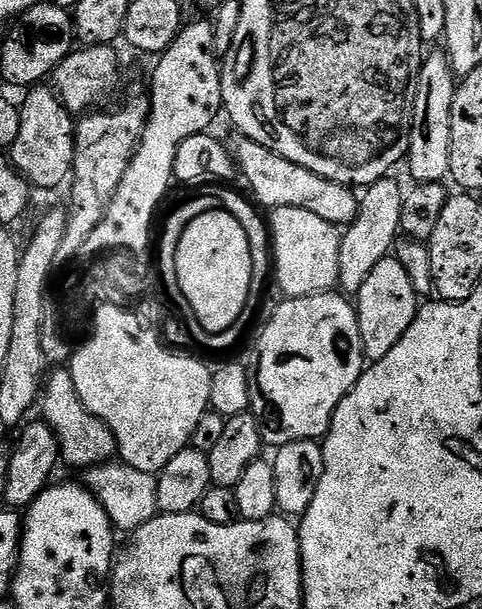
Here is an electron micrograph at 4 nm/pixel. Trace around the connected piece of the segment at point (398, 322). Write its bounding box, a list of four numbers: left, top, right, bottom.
[355,256,419,363]

